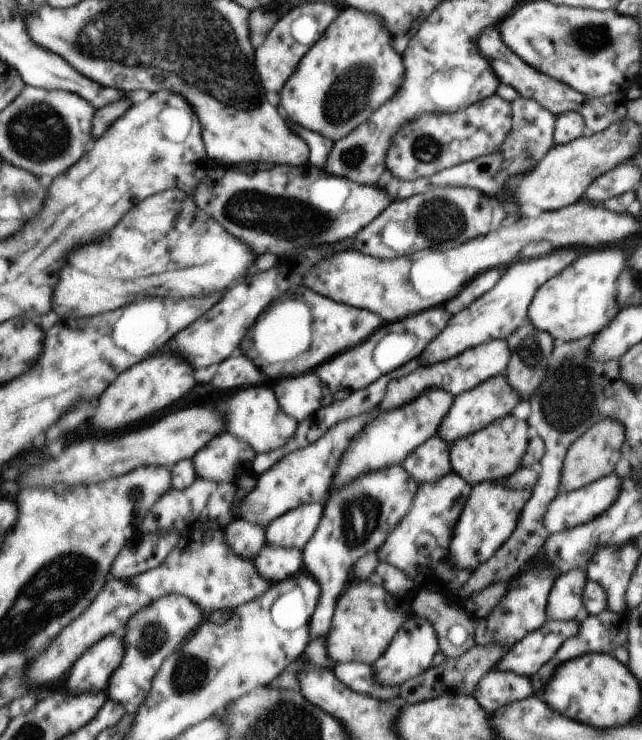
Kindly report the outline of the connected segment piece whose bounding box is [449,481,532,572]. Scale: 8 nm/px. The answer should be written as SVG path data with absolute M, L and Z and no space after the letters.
M501 481L473 485L450 540L450 562L454 563L454 568L469 569L473 572L479 565L489 560L514 532L518 518L525 508L531 492L529 489L511 490L505 488Z

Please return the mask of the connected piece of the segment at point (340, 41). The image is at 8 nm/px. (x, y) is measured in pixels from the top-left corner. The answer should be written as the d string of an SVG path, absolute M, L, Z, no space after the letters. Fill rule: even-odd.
M342 8L337 18L317 38L309 52L280 90L280 104L287 118L331 142L346 137L373 116L375 109L390 101L402 85L405 63L391 48L391 36L375 14Z

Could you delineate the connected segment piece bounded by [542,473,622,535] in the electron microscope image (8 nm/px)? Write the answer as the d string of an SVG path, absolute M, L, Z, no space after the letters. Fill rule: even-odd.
M614 473L608 474L589 485L582 486L571 492L561 492L550 502L546 513L543 515L543 526L548 534L562 533L564 530L573 529L576 526L593 521L595 517L606 513L606 510L614 504L614 500L622 493L622 480Z

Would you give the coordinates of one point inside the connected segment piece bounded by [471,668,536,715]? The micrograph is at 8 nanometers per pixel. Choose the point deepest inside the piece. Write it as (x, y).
(496, 689)

